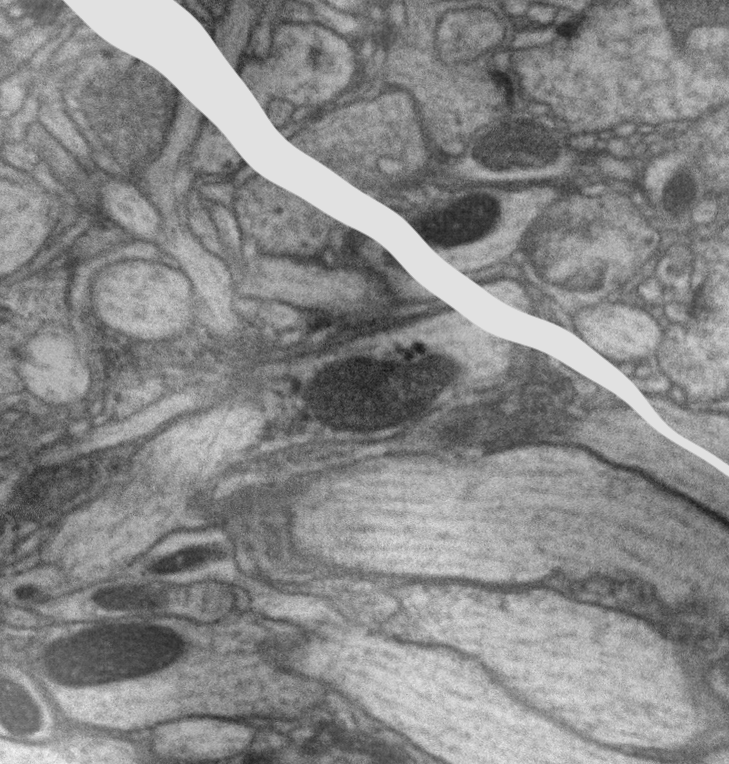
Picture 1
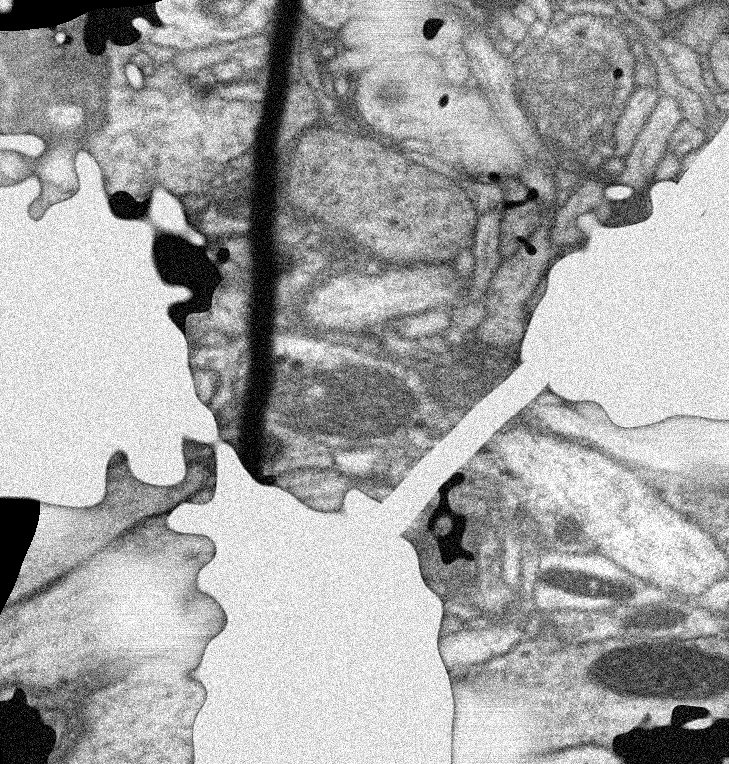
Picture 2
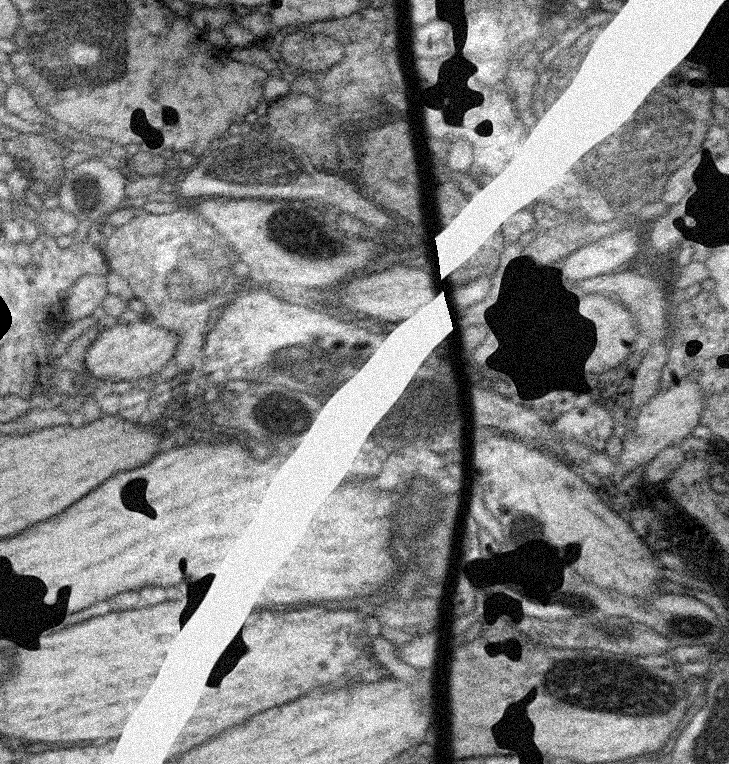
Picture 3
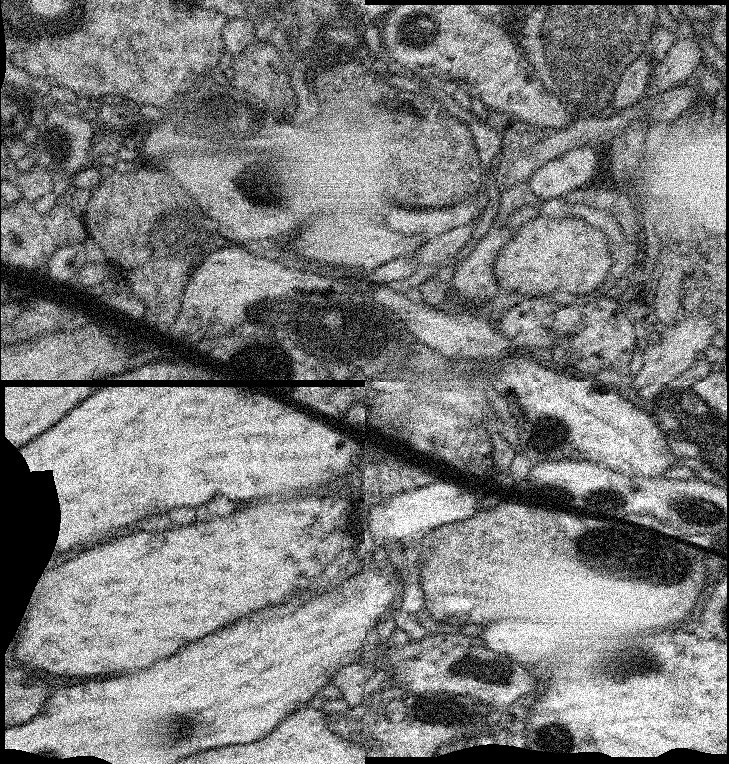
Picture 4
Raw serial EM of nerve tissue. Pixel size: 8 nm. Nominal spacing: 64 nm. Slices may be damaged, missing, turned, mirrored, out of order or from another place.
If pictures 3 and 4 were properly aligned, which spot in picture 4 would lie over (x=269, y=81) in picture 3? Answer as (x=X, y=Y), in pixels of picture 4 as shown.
(x=233, y=30)

